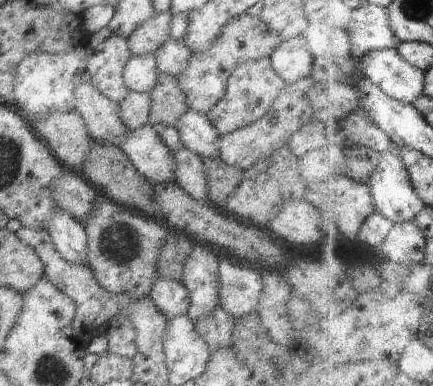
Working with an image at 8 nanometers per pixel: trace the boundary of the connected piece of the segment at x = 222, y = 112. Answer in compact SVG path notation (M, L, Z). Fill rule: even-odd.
M270 58L239 63L229 75L225 96L205 115L219 136L232 133L262 119L288 84L277 76Z

